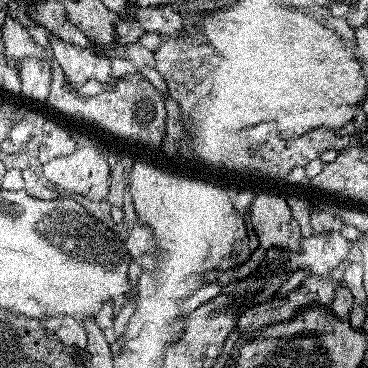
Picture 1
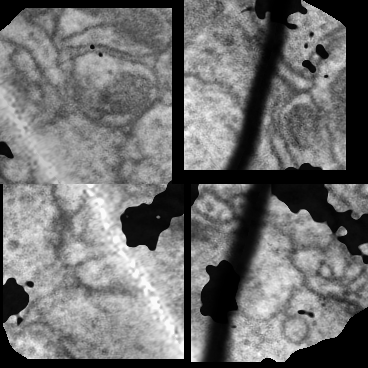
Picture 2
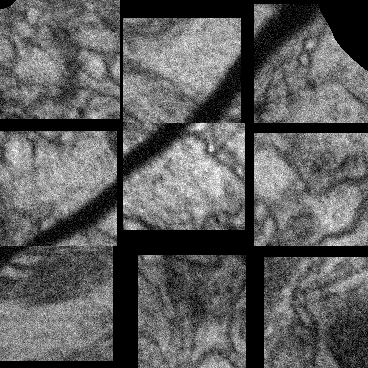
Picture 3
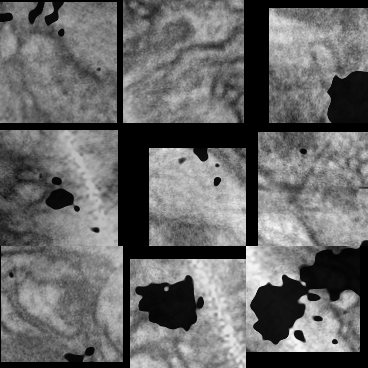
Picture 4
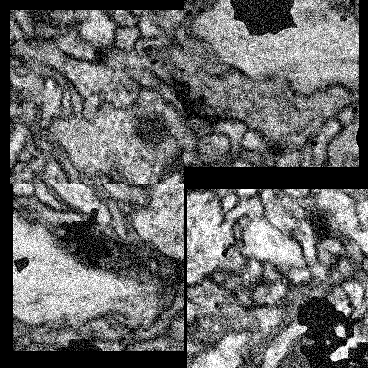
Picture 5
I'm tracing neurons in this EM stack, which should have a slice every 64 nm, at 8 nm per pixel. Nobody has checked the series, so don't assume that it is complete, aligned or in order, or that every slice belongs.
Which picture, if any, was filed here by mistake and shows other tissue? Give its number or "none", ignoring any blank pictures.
none

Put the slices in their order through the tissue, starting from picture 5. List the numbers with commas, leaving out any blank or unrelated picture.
5, 1, 3, 4, 2

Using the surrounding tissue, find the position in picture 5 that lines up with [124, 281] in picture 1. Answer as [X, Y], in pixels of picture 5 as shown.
[135, 282]

